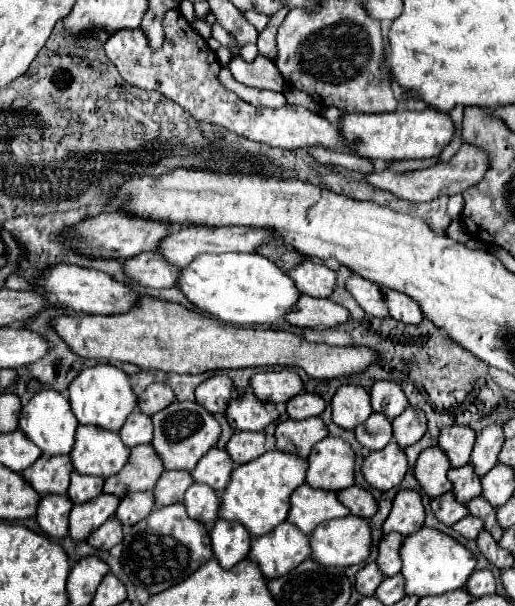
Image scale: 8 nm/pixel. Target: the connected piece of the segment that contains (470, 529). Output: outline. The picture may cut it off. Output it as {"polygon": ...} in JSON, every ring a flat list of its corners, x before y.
{"polygon":[[464,516,460,522,456,522,452,526,460,536,464,536,466,540,474,540,478,536,478,532,482,530,482,520,474,518,474,516]]}

